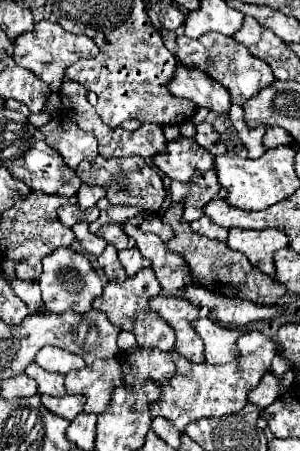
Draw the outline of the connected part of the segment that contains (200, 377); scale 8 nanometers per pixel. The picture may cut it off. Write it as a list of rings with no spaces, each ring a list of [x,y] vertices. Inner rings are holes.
[[[249,332],[243,334],[237,340],[237,360],[229,364],[207,364],[189,362],[183,354],[179,354],[175,348],[171,350],[173,362],[177,366],[175,376],[169,380],[169,384],[159,384],[161,396],[151,404],[151,414],[163,416],[179,426],[179,432],[185,430],[185,426],[199,418],[219,418],[223,414],[235,414],[247,404],[247,394],[259,384],[265,372],[271,368],[273,354],[277,354],[277,344],[273,352],[273,340],[267,338],[261,332]]]

